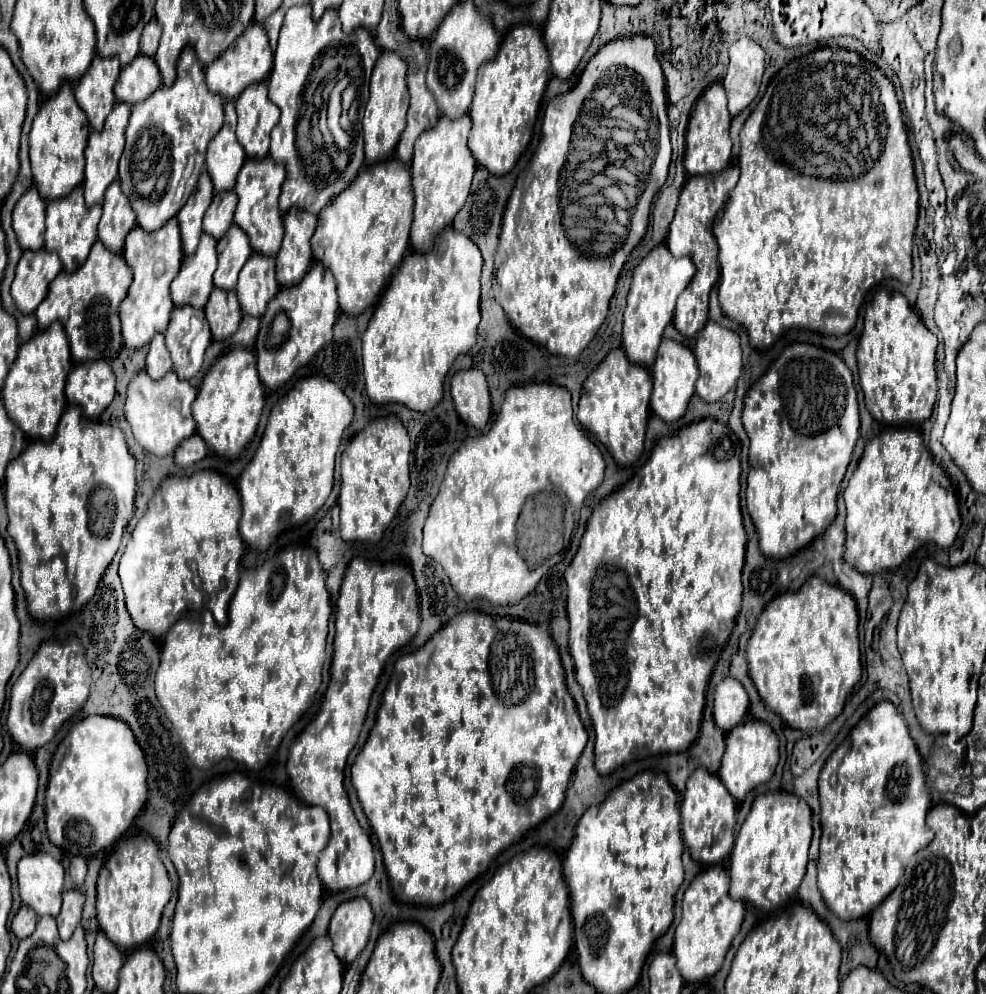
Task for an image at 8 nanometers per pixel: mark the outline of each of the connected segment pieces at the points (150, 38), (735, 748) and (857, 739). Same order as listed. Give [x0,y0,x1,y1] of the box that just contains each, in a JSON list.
[[140,19,160,57],[718,719,778,801],[818,701,932,919]]

